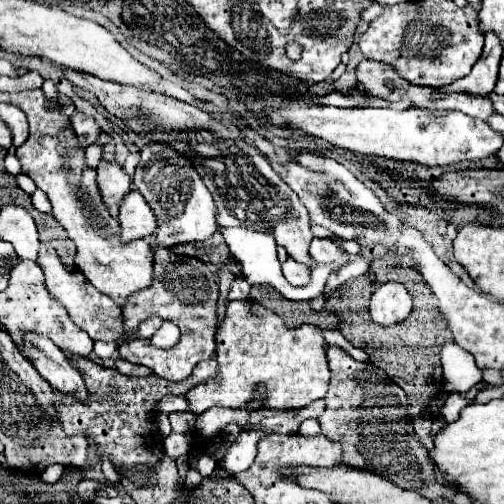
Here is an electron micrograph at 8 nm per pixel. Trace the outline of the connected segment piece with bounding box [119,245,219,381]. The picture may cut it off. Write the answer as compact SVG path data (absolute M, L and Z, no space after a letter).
M153 245L155 251L155 267L153 267L153 283L151 287L137 291L127 299L127 307L123 307L123 317L129 329L137 327L139 321L147 319L147 315L157 313L159 317L175 323L181 329L181 339L171 349L155 349L149 339L133 339L119 343L119 355L131 363L147 365L155 371L155 375L167 379L167 381L183 381L191 377L195 365L199 361L215 357L217 343L215 343L215 331L217 331L217 315L215 315L215 303L219 297L217 277L209 263L203 263L199 259L181 257L173 251Z

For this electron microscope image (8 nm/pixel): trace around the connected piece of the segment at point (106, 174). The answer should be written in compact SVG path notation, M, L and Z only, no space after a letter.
M103 161L97 167L97 183L103 193L103 201L109 207L109 213L117 217L119 213L119 203L131 193L131 177L129 173L113 161Z

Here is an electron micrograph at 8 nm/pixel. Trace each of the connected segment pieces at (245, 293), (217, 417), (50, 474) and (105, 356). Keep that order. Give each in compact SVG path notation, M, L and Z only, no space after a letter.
M237 277L231 285L231 289L229 289L227 301L231 301L231 299L249 299L249 289L251 289L251 285L243 277Z
M213 407L207 409L203 415L197 415L197 425L195 431L197 435L207 441L213 435L219 435L219 431L227 425L227 423L237 423L243 429L249 427L249 419L247 419L249 407L245 409L221 409L221 407Z
M57 465L57 467L47 467L43 473L41 473L41 481L45 481L45 483L57 483L59 479L61 479L61 473L63 473L65 469L61 467L61 465Z
M95 341L93 351L97 353L99 359L109 361L113 354L117 351L118 346L116 343Z

